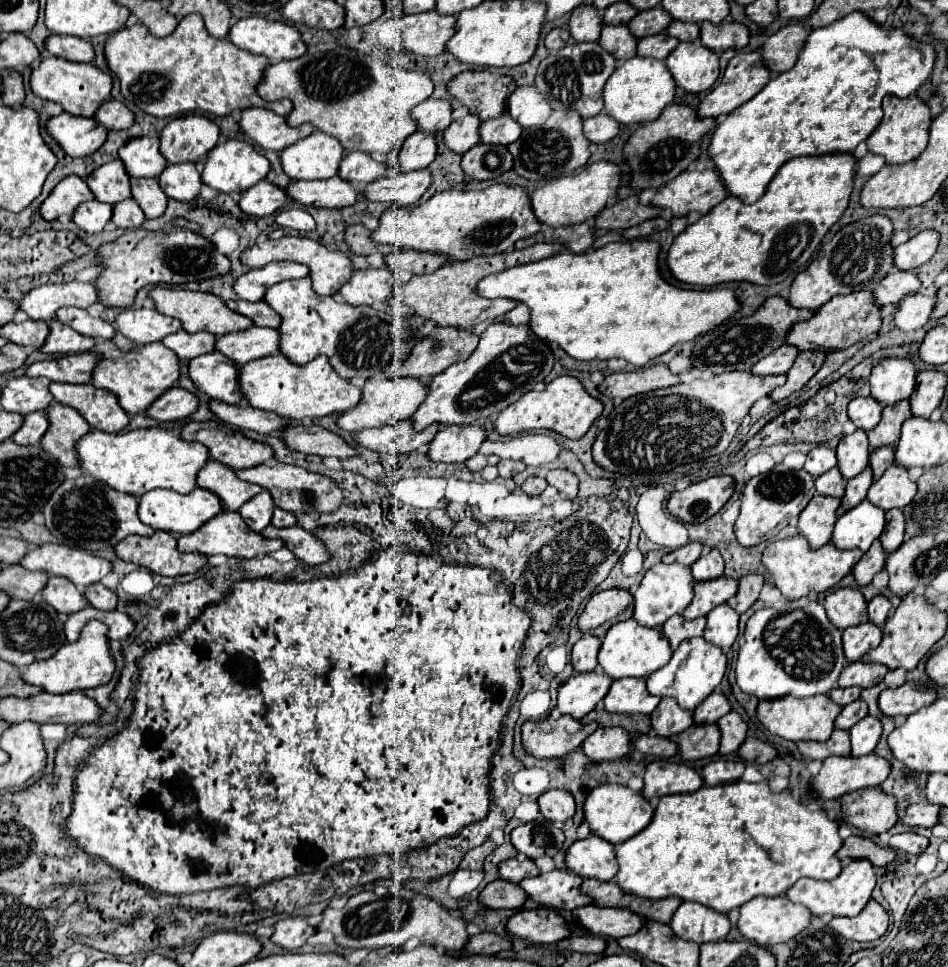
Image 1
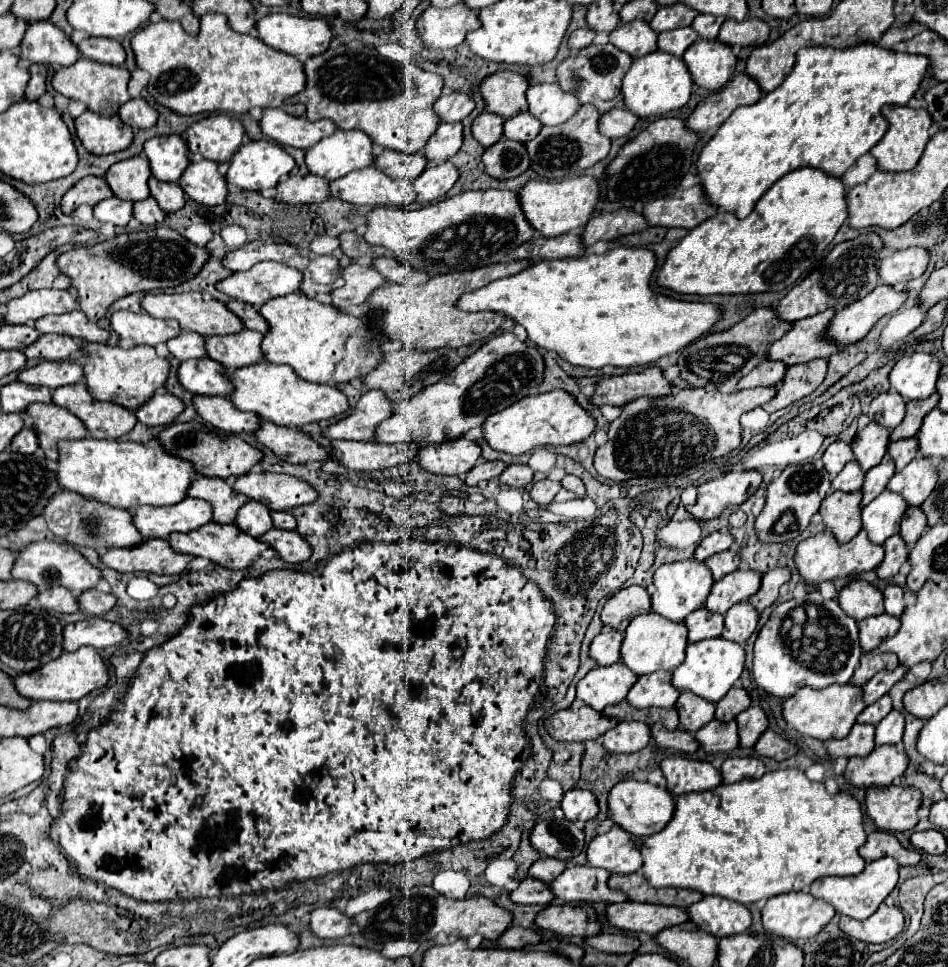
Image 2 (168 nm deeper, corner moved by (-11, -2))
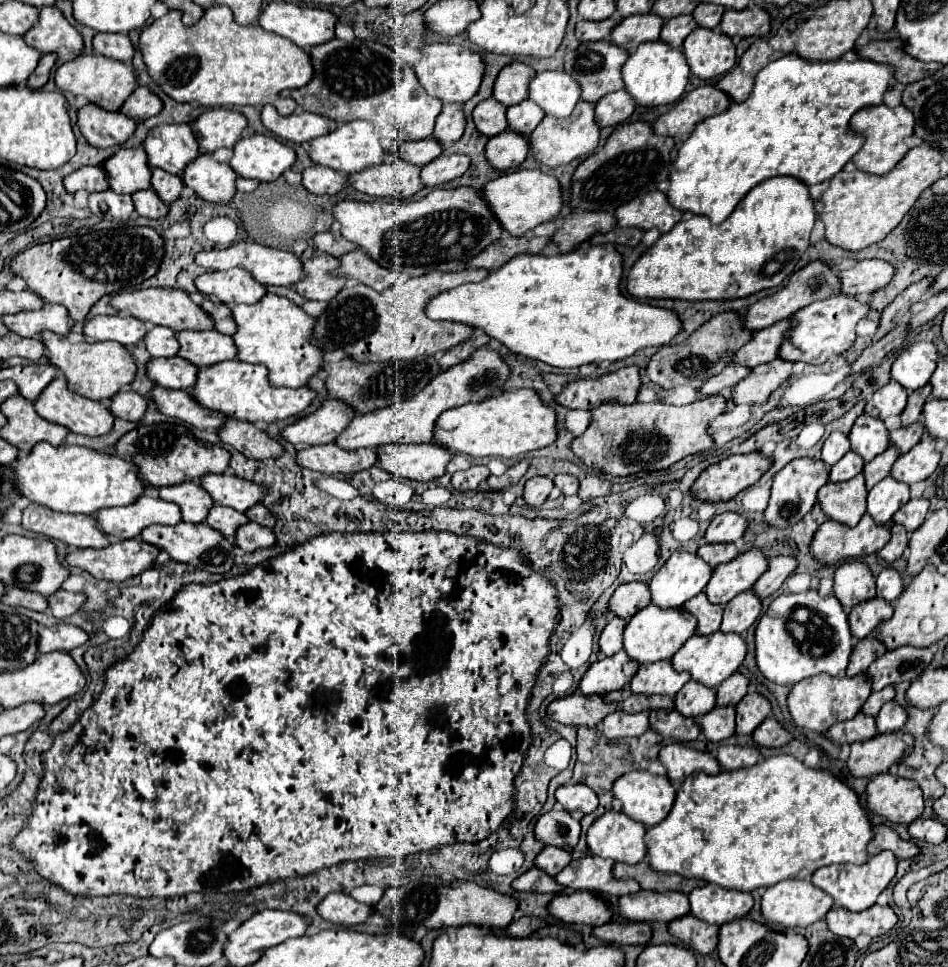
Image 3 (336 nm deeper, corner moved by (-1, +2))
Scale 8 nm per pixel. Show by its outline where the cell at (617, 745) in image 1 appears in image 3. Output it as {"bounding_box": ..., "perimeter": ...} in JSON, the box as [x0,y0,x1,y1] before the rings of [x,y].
{"bounding_box":[602,710,650,740],"perimeter":[[[616,710],[612,714],[608,714],[602,720],[602,734],[608,740],[620,740],[620,738],[630,738],[630,736],[640,736],[644,734],[650,724],[648,724],[648,716],[650,712],[638,712],[638,714],[628,714],[622,710]]]}

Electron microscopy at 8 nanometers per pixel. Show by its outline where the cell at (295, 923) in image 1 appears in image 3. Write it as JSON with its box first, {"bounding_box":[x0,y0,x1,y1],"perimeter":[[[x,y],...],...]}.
{"bounding_box":[318,892,374,926],"perimeter":[[[332,892],[320,902],[318,914],[324,920],[330,920],[332,924],[338,924],[338,926],[356,926],[366,922],[374,914],[374,906],[362,904],[354,900],[350,894]]]}

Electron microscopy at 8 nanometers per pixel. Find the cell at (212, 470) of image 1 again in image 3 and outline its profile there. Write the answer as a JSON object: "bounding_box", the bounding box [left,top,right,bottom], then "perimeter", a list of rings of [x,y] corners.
{"bounding_box":[158,482,214,524],"perimeter":[[[194,482],[164,486],[160,488],[158,496],[166,502],[178,504],[182,512],[182,520],[190,524],[204,522],[208,516],[208,510],[214,506],[214,500],[208,496],[208,492],[202,492],[202,488]]]}

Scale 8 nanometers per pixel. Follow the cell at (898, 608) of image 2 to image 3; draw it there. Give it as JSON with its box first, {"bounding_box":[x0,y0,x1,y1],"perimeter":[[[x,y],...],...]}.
{"bounding_box":[878,568,904,602],"perimeter":[[[884,568],[878,574],[878,596],[880,598],[894,602],[902,590],[904,590],[904,580],[894,568]]]}

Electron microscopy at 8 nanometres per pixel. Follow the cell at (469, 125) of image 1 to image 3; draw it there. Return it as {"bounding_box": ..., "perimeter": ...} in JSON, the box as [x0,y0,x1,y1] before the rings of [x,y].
{"bounding_box":[474,98,508,138],"perimeter":[[[488,98],[488,100],[482,100],[476,108],[474,108],[474,124],[476,128],[492,138],[500,132],[504,132],[508,128],[508,120],[506,120],[506,106],[500,104],[498,100],[494,98]]]}

